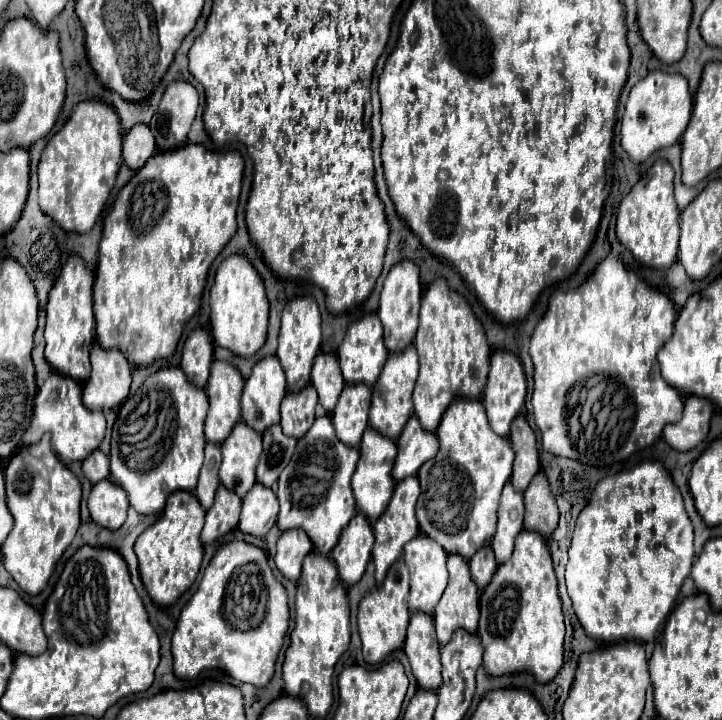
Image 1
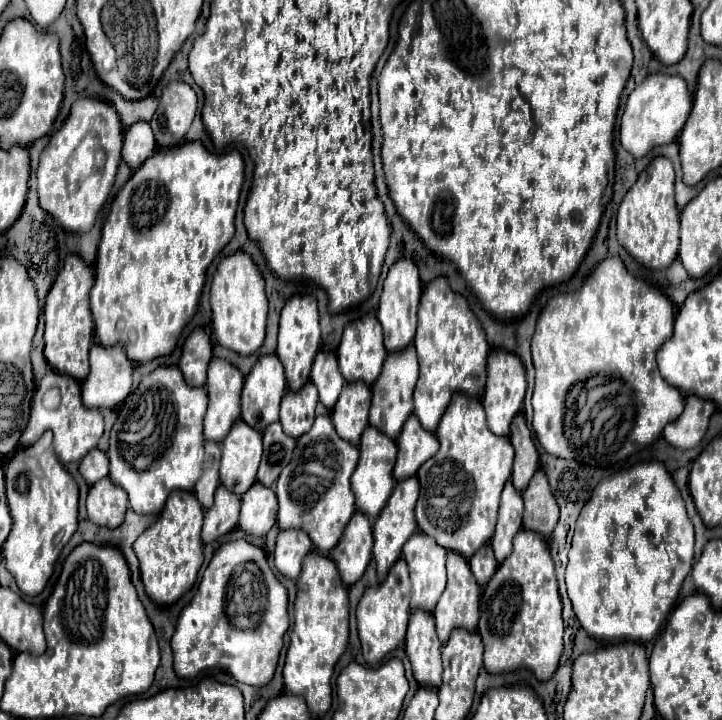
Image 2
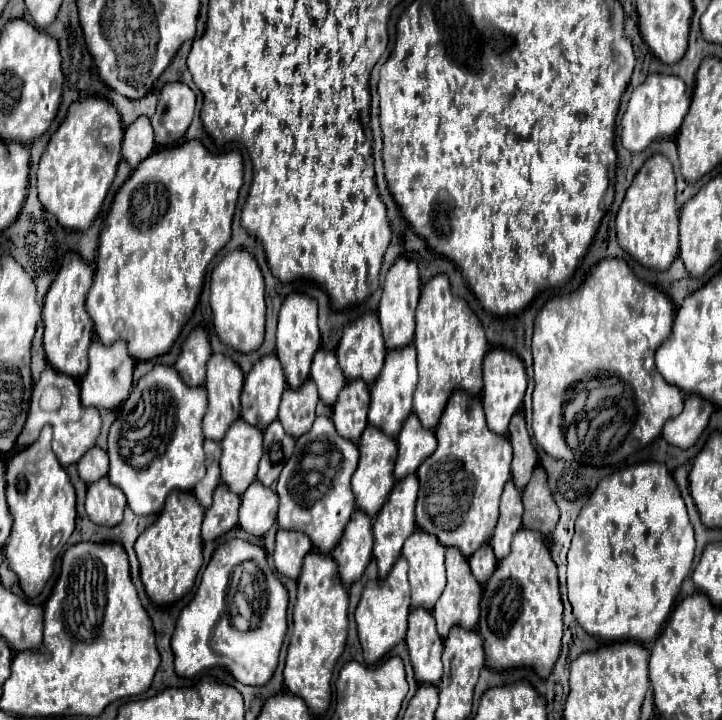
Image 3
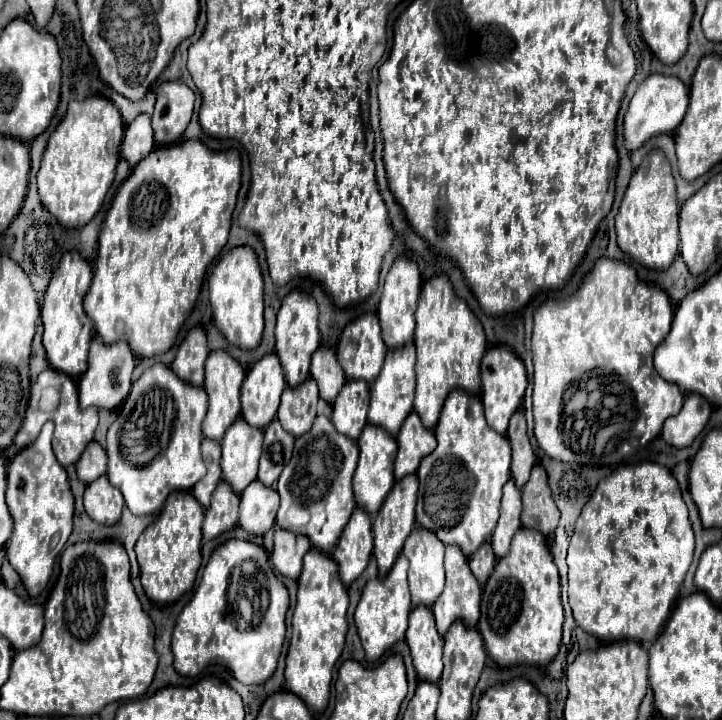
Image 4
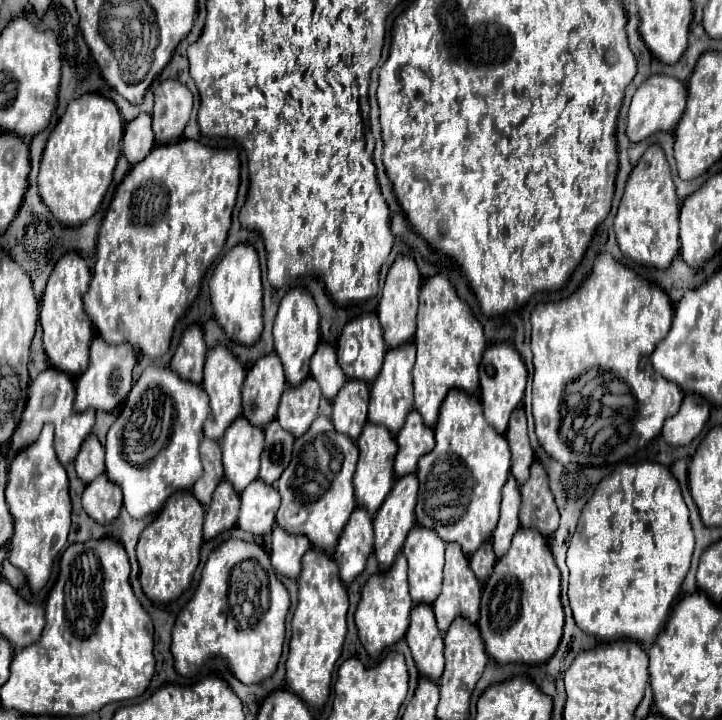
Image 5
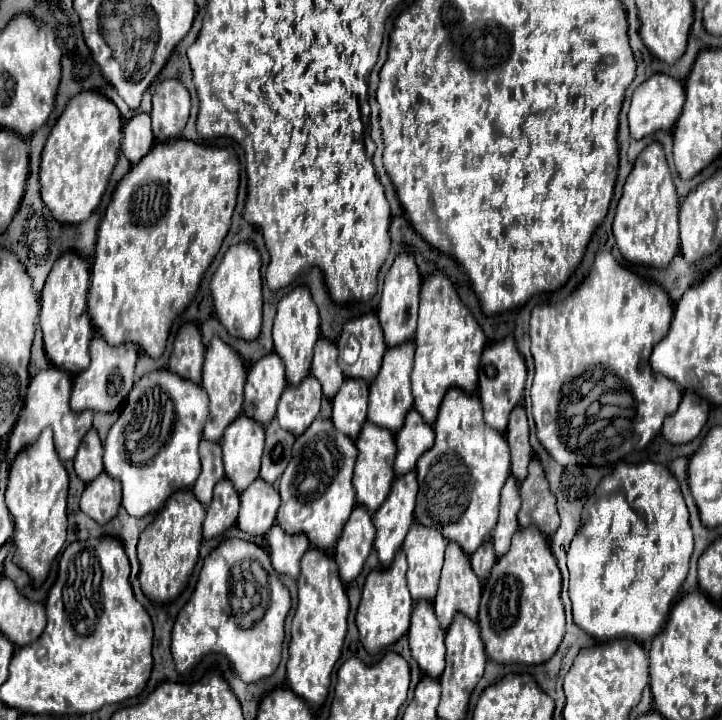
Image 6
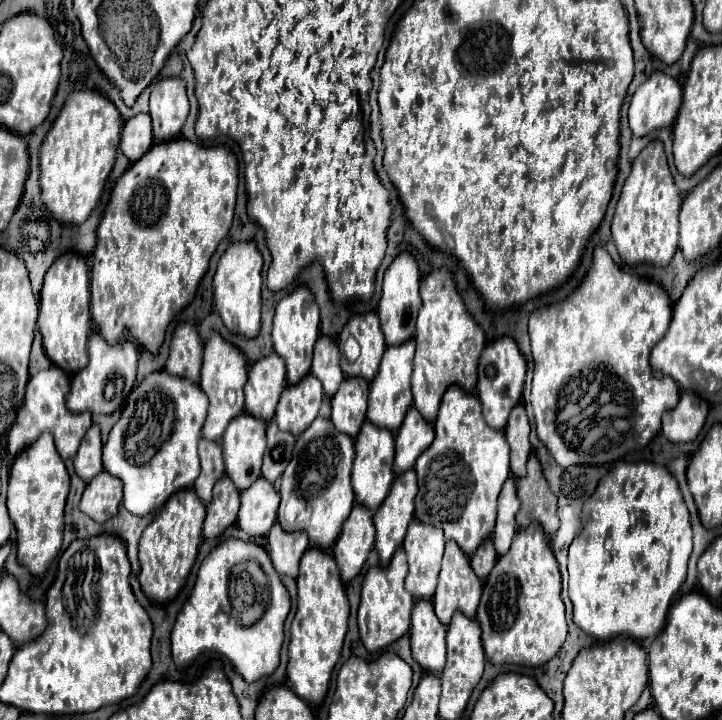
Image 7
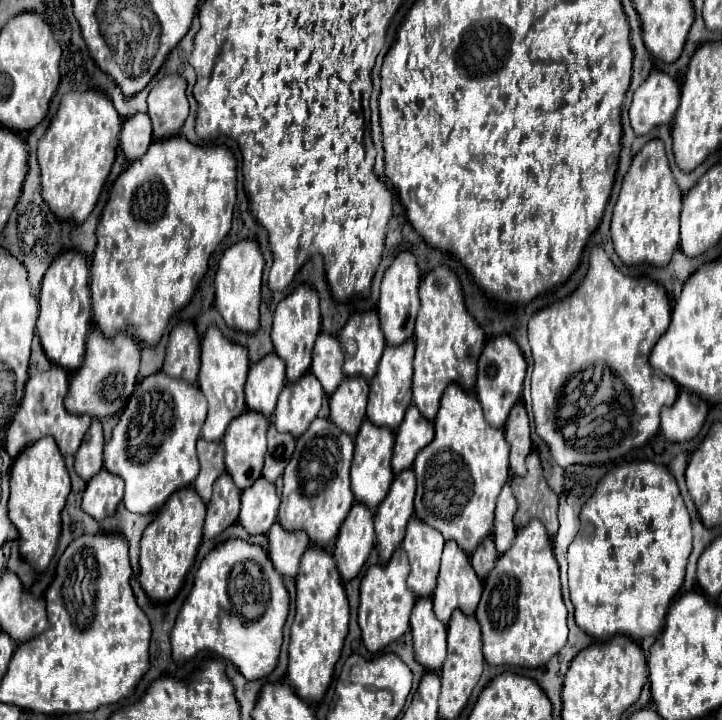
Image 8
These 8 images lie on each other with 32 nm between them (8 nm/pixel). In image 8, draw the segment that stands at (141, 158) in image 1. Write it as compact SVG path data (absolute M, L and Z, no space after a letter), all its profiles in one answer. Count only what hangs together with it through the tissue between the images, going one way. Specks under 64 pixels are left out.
M148 114L126 118L120 132L120 148L128 160L138 160L152 142L152 126Z

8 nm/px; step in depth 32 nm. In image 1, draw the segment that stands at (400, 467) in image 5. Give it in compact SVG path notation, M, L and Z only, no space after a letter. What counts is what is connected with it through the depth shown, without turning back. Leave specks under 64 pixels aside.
M416 416L408 420L396 444L398 444L398 456L392 468L392 476L396 482L404 480L406 476L416 476L418 468L426 460L432 460L432 456L438 452L436 434L422 430Z

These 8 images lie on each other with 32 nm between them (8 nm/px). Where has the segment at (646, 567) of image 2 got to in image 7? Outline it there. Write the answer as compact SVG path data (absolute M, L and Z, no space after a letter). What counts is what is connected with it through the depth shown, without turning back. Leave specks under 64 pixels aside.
M617 462L598 482L594 496L586 500L582 508L582 530L568 548L574 624L598 640L610 640L612 636L654 638L664 628L670 602L686 580L690 554L690 516L676 478L662 464Z

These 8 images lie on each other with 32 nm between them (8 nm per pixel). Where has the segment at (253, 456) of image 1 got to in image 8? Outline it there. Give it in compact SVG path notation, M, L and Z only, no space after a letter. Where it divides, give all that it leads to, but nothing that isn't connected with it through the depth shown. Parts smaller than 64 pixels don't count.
M244 412L242 416L234 418L228 428L226 434L222 438L224 444L224 462L226 462L226 472L232 476L234 484L238 484L240 490L252 486L262 472L262 460L266 454L266 432L268 432L268 418L264 418L262 414L258 416L258 412Z

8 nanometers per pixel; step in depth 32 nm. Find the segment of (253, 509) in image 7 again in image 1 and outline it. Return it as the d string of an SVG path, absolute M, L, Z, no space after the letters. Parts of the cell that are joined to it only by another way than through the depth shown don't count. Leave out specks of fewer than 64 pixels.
M254 484L254 488L242 498L242 514L238 528L244 534L264 538L268 530L276 524L276 516L278 516L276 494L262 484Z

